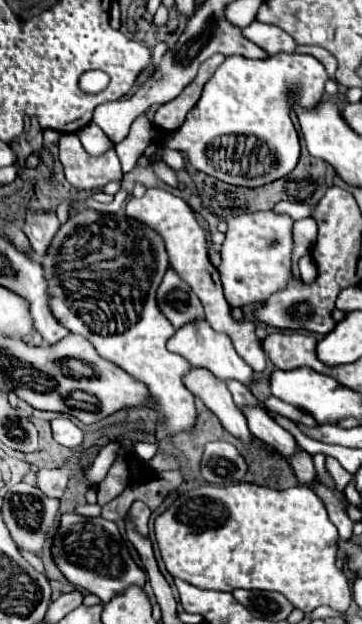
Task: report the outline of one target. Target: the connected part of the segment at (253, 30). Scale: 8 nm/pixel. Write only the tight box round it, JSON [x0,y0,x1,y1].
[243,20,295,54]

